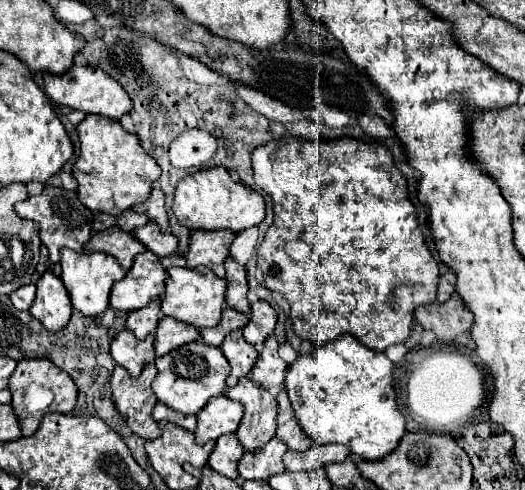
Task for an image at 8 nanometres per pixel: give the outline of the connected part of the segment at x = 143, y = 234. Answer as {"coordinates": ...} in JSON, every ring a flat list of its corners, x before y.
{"coordinates":[[149,222,141,228,137,228,133,232,133,236,145,244,153,254,157,254,159,258,161,256,173,256,177,252,177,244,179,240,173,236,173,234,167,234,167,232,161,232,161,228,155,224,155,222]]}

